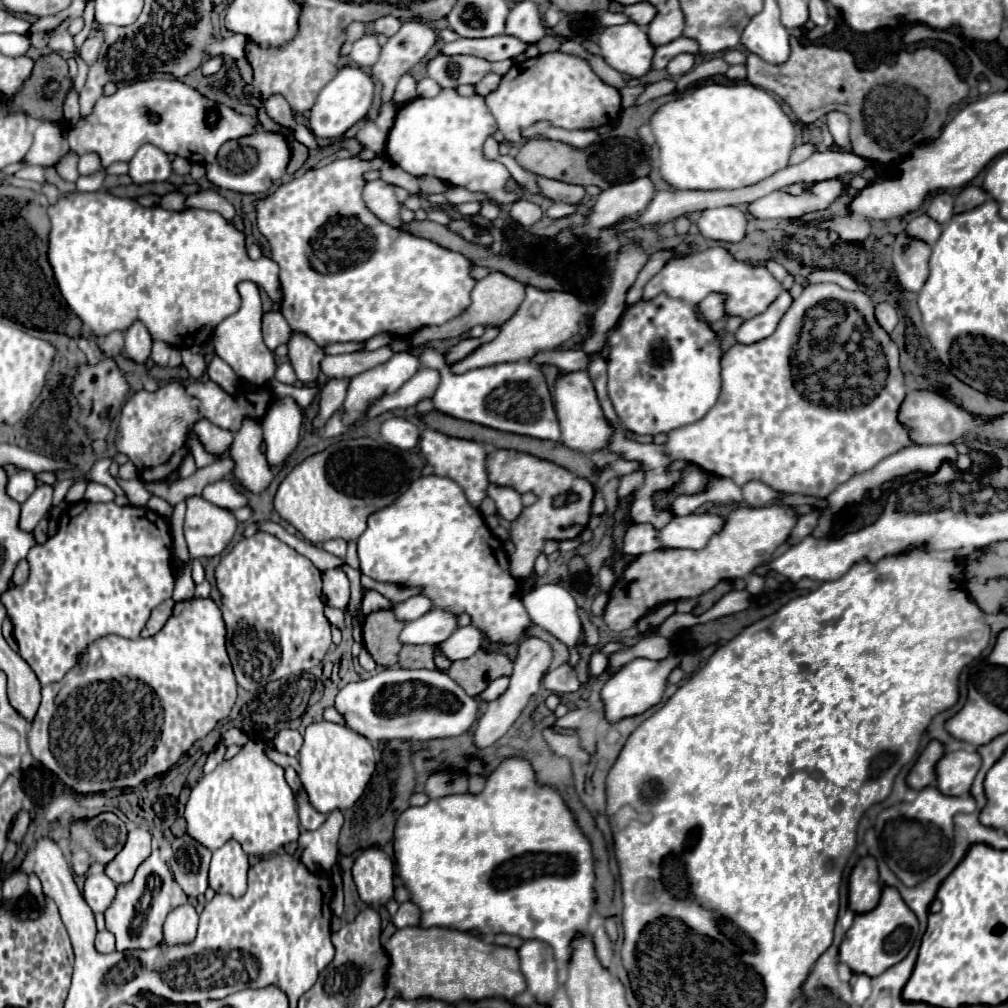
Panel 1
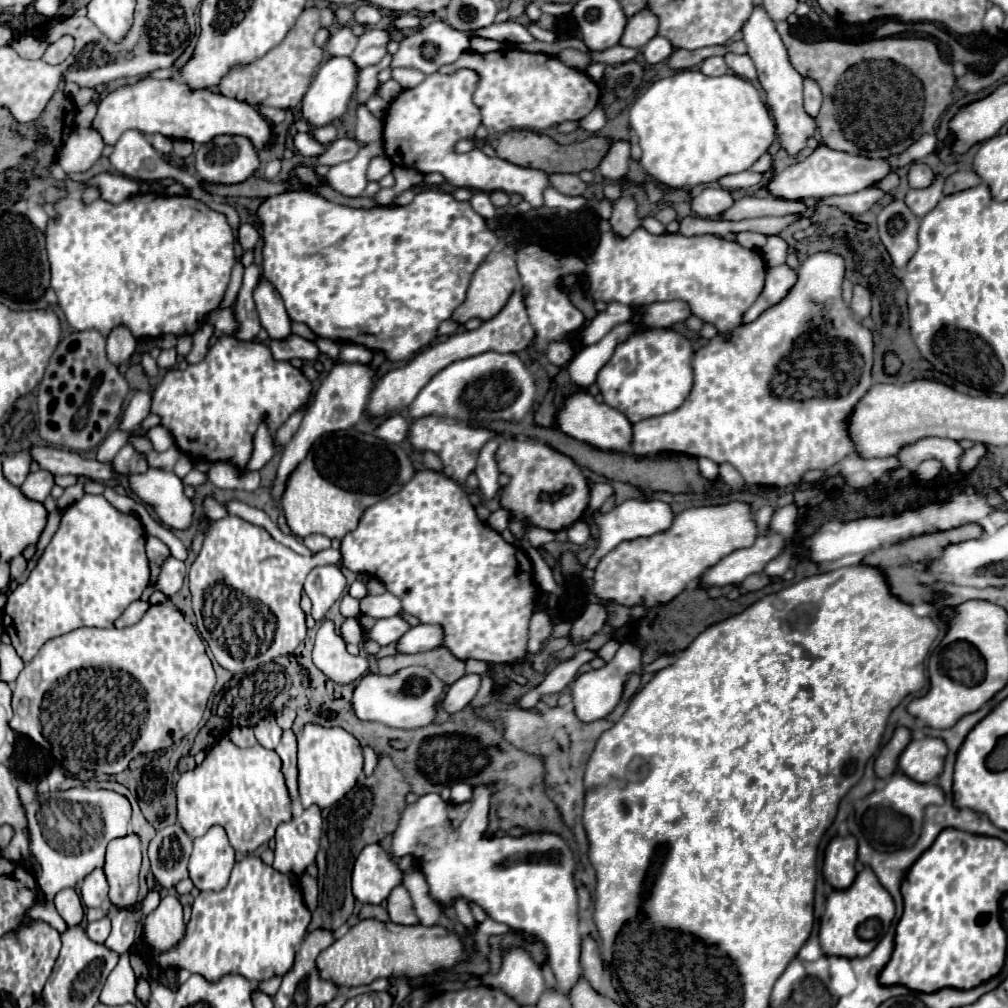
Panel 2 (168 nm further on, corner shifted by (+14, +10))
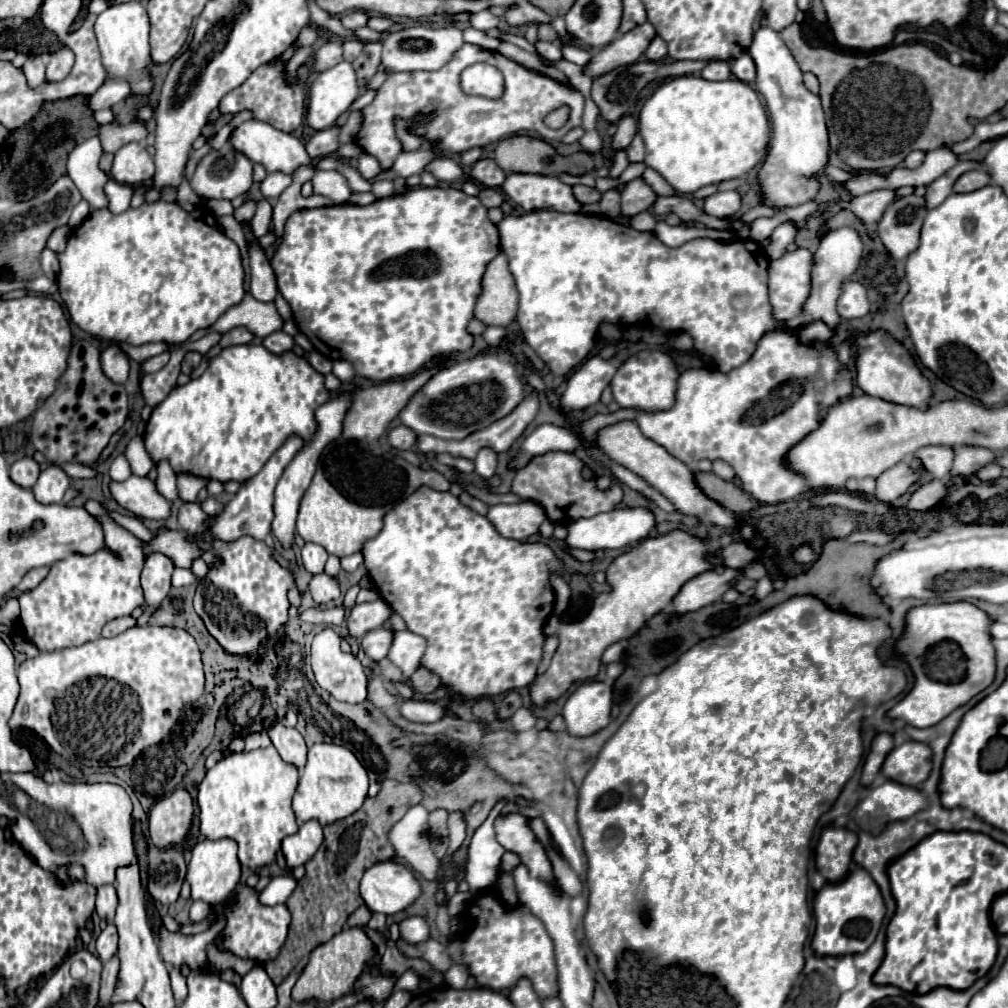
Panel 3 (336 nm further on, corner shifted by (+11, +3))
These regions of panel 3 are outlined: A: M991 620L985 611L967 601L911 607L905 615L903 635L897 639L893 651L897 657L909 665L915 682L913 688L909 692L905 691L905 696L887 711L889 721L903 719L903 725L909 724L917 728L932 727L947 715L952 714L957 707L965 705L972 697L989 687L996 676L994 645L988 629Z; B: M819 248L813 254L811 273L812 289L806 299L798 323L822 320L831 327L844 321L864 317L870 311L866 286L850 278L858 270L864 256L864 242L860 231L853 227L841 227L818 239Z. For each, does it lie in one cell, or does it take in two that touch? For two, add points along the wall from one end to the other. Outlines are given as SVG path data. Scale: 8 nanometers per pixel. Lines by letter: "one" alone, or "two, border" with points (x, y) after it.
A: one
B: two, border (849, 280), (847, 279), (840, 286), (840, 293), (836, 299), (836, 313), (843, 321)

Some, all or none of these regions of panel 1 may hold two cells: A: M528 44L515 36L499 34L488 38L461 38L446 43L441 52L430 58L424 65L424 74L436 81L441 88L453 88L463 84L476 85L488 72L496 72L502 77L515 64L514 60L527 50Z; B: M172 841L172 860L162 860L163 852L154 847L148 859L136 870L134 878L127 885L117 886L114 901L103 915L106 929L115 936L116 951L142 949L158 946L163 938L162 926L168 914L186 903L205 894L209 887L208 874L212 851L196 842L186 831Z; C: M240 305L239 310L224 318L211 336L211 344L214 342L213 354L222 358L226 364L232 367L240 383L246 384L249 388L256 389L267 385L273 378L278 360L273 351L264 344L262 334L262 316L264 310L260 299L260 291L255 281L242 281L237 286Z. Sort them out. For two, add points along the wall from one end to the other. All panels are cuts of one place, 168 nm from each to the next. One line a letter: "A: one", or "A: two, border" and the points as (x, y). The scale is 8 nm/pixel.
A: two, border (441, 52), (476, 55), (491, 62), (507, 58), (513, 61)
B: two, border (168, 860), (168, 868), (173, 879), (190, 901)
C: one

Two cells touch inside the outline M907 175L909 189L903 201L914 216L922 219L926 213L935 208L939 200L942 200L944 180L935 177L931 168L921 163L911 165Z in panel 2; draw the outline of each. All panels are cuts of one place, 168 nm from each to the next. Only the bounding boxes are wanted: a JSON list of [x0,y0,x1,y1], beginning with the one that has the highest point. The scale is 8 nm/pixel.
[[907,163,935,190],[903,177,943,219]]

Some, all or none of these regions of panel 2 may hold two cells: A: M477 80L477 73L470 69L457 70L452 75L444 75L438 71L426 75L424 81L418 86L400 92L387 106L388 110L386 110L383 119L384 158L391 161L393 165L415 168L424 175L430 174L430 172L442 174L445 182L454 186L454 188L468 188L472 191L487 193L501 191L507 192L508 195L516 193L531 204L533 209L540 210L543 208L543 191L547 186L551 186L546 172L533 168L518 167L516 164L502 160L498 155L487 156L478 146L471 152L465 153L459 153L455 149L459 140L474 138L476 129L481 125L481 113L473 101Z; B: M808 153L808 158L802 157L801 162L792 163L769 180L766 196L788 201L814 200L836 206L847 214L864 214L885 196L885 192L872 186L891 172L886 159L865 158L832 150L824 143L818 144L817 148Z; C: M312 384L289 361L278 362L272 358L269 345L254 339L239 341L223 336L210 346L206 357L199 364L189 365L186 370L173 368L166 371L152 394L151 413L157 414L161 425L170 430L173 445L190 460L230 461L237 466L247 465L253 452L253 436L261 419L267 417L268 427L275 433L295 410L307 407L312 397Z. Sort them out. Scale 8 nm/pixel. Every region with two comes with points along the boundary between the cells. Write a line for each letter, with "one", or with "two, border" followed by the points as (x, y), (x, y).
A: one
B: two, border (871, 186), (853, 193), (829, 196), (822, 201)
C: one

